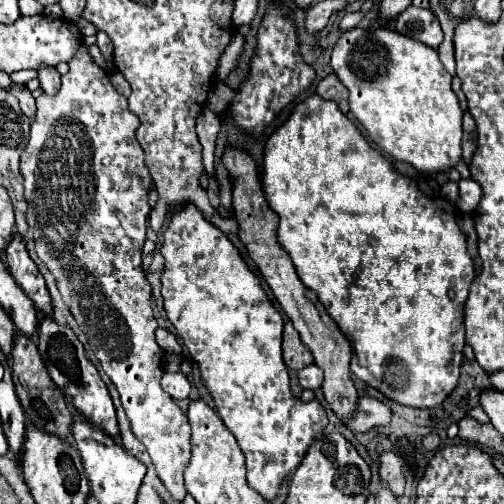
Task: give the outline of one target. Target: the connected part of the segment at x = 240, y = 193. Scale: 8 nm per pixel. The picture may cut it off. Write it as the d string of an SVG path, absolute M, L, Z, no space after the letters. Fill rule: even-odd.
M228 144L222 154L222 164L226 166L230 184L232 184L232 206L234 206L234 218L238 222L238 238L246 246L250 258L254 260L260 274L272 288L276 300L280 302L280 306L292 320L294 328L302 336L302 342L314 354L314 364L318 364L324 370L322 390L324 390L326 402L330 404L330 408L342 422L348 422L356 414L356 406L358 406L358 392L350 378L352 348L350 348L346 336L338 330L336 322L328 316L328 312L322 306L322 302L318 300L316 292L312 292L310 288L306 288L302 284L288 252L284 252L282 244L278 242L278 214L268 206L268 202L260 190L258 168L256 168L256 162L250 156L250 152Z

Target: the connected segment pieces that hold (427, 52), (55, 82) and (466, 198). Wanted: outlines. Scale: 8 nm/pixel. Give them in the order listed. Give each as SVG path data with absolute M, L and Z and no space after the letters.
M352 28L336 42L330 64L350 92L350 112L388 156L398 162L412 164L420 174L448 172L462 160L462 110L450 88L452 76L438 60L438 52L434 48L426 48L426 44L406 38L392 28Z
M38 68L38 80L40 80L40 88L46 94L56 94L60 88L60 74L56 68Z
M461 179L459 186L459 210L463 213L473 213L481 201L482 188L473 179Z

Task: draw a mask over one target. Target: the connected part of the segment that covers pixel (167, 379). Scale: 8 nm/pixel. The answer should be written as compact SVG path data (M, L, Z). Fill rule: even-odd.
M176 372L176 374L164 374L162 376L162 388L172 396L172 398L178 398L178 400L182 400L182 398L188 398L188 394L190 394L190 382L186 380L186 376L184 374L180 374L180 372Z

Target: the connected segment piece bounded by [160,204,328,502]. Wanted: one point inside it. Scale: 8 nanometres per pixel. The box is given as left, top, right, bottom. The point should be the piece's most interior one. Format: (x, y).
(232, 331)

